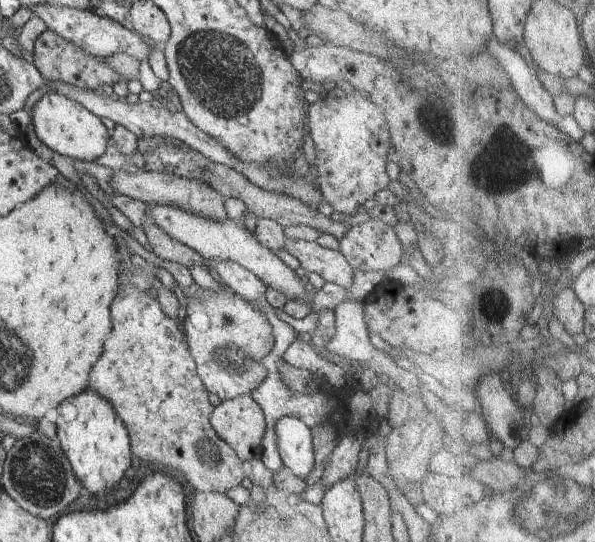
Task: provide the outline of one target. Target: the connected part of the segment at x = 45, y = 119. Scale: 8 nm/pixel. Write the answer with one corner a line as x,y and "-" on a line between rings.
50,91
34,105
30,115
38,139
60,155
73,160
92,162
109,150
111,131
106,129
99,117
74,99

